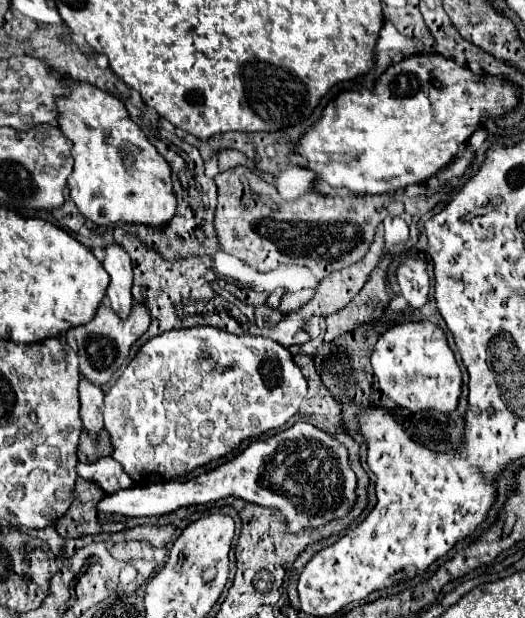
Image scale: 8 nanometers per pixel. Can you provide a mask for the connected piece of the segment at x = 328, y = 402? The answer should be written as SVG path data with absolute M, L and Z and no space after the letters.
M297 353L295 357L295 363L303 369L303 375L307 377L307 381L309 381L309 393L307 393L307 397L303 399L303 405L301 405L301 409L299 409L299 413L291 419L291 423L297 423L297 421L307 421L307 423L313 423L315 427L319 427L319 429L323 429L323 431L327 431L327 433L331 433L331 435L335 435L339 441L343 441L343 445L347 445L347 449L349 449L349 461L351 461L351 467L355 469L355 473L357 473L357 477L359 477L359 499L363 499L363 497L367 497L367 487L369 487L369 475L365 473L365 469L361 467L361 463L359 463L359 443L343 429L343 419L341 419L341 413L343 413L343 409L341 409L341 403L331 395L331 391L323 385L323 381L321 381L321 377L319 377L319 373L317 373L317 369L315 369L315 361L313 361L313 357L311 355L305 355L305 353Z

